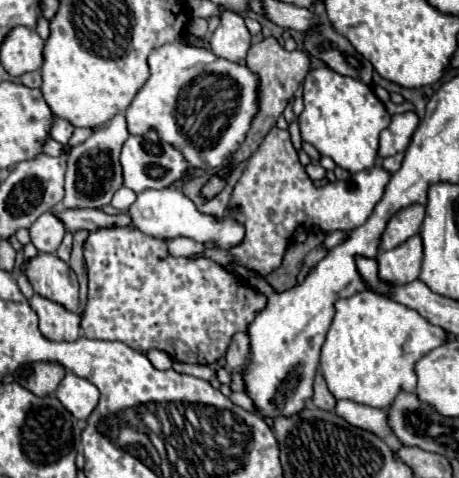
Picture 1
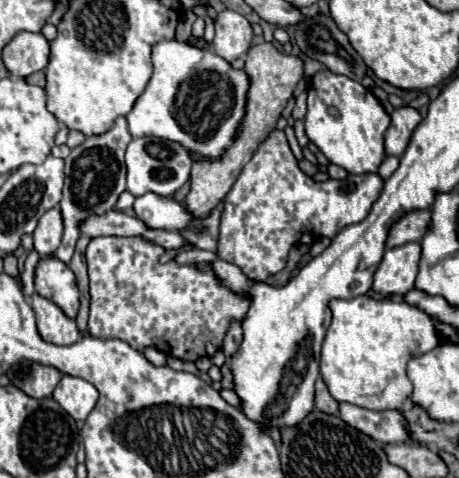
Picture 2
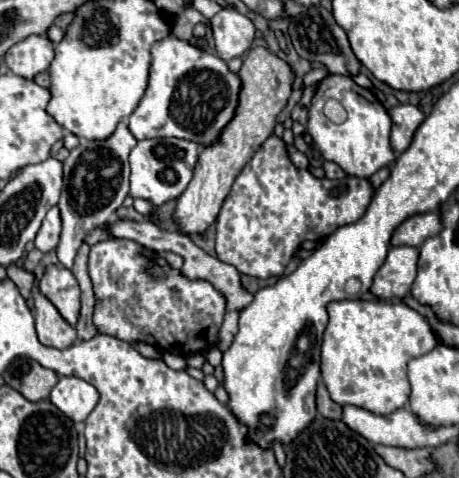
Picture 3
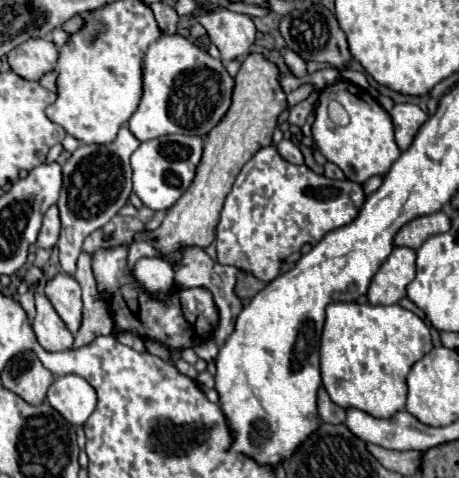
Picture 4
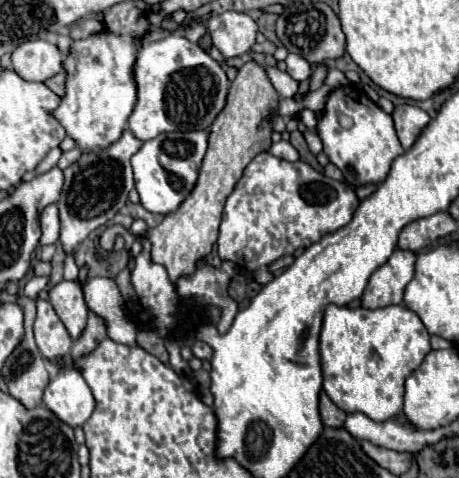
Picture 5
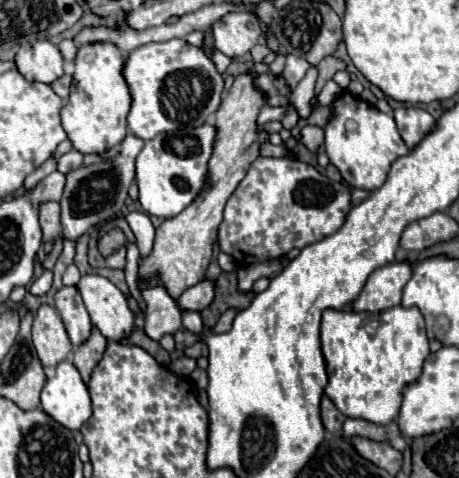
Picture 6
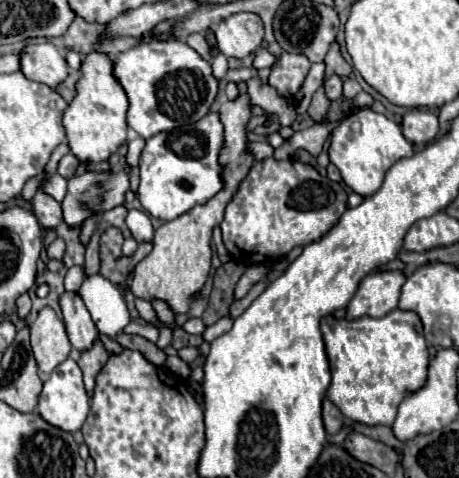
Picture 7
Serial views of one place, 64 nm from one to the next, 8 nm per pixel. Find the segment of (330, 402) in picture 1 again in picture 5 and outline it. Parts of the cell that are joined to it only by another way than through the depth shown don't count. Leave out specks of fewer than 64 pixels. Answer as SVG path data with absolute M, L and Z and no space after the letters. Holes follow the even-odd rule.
M324 392L320 394L320 416L328 428L342 428L346 420L346 412L342 412Z

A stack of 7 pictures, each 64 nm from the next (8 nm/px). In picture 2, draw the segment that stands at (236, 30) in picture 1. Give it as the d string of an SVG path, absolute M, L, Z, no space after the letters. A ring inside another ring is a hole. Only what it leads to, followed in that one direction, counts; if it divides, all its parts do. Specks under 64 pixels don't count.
M222 10L216 18L216 36L214 36L214 52L224 60L232 62L248 52L250 42L254 38L250 22L234 12Z

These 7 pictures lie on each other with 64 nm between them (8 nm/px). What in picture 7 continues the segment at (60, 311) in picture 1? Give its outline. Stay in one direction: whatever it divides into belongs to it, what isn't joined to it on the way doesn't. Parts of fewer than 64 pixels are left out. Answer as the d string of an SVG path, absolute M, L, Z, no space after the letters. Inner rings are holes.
M48 306L40 310L36 322L30 326L30 344L38 370L48 374L64 362L72 350L62 320Z

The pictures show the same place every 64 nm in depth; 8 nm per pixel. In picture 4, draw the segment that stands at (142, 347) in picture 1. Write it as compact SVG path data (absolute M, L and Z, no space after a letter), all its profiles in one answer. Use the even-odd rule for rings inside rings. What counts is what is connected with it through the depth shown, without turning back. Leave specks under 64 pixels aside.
M102 248L92 258L92 270L100 290L110 292L110 310L112 320L118 330L132 332L140 338L154 338L166 344L170 350L192 348L214 332L218 324L218 310L212 300L212 294L206 288L190 288L190 290L174 290L166 300L156 300L138 288L134 276L126 268L128 248Z

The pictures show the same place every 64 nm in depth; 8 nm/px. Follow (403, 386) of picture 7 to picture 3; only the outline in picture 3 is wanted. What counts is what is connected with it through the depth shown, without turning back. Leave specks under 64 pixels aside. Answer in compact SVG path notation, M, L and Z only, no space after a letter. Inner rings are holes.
M340 300L328 304L328 326L321 344L321 379L336 404L358 406L378 416L402 408L410 396L406 366L438 342L430 324L406 304Z

